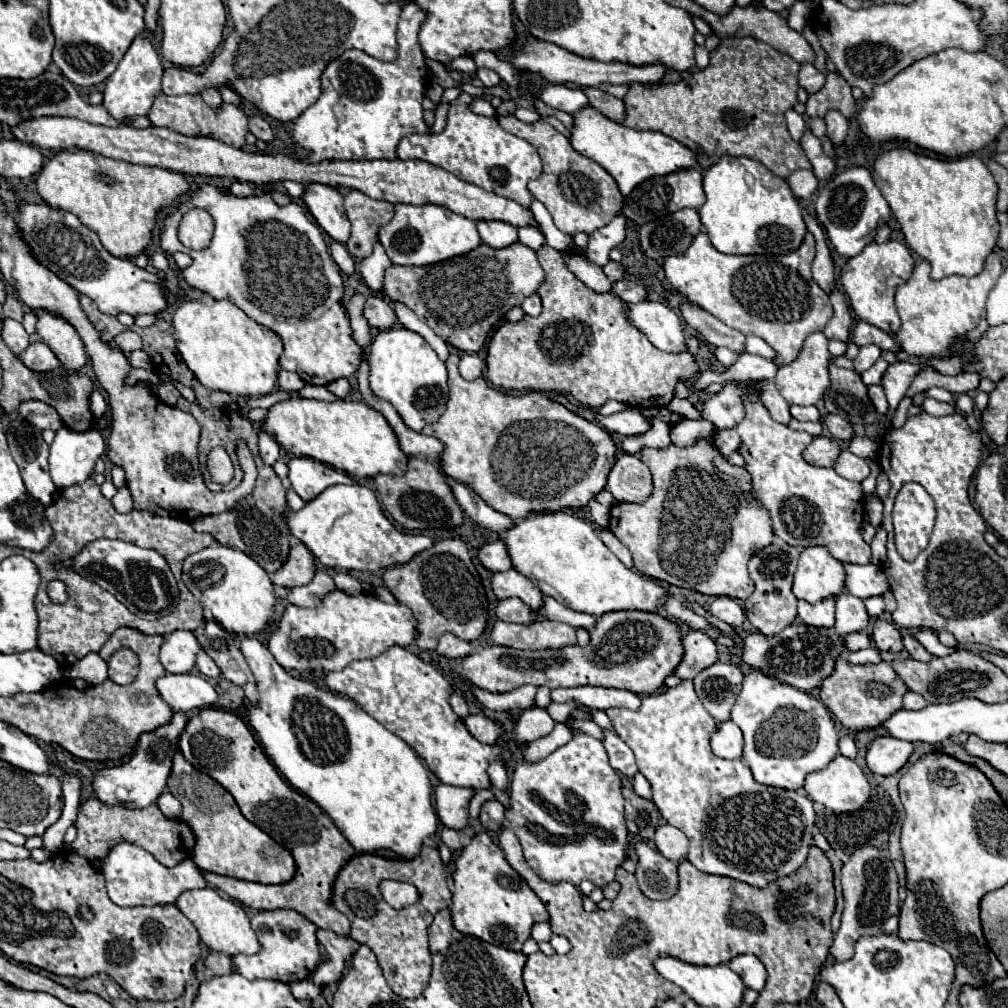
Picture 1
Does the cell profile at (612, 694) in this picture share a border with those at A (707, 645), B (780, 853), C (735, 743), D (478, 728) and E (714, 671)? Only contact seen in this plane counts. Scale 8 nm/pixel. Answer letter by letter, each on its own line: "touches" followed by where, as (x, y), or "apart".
A: apart
B: touches (627, 708)
C: apart
D: apart
E: apart

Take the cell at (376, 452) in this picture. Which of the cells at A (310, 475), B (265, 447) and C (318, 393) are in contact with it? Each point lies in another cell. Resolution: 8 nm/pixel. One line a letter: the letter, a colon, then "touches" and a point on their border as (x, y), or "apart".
A: touches (324, 463)
B: touches (274, 439)
C: touches (315, 399)

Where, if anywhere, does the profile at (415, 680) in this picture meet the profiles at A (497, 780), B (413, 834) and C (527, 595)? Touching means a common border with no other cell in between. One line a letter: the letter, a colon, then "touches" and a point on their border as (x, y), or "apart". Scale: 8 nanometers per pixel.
A: touches (488, 772)
B: touches (379, 722)
C: apart

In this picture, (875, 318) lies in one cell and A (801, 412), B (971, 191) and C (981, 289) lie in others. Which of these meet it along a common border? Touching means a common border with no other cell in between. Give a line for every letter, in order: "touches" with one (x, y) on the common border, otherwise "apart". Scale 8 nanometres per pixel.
A: apart
B: touches (909, 248)
C: touches (894, 298)

